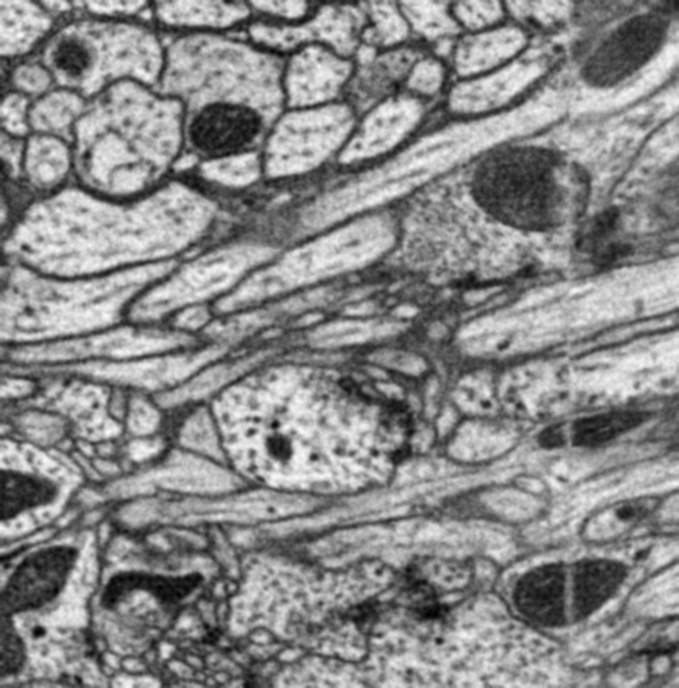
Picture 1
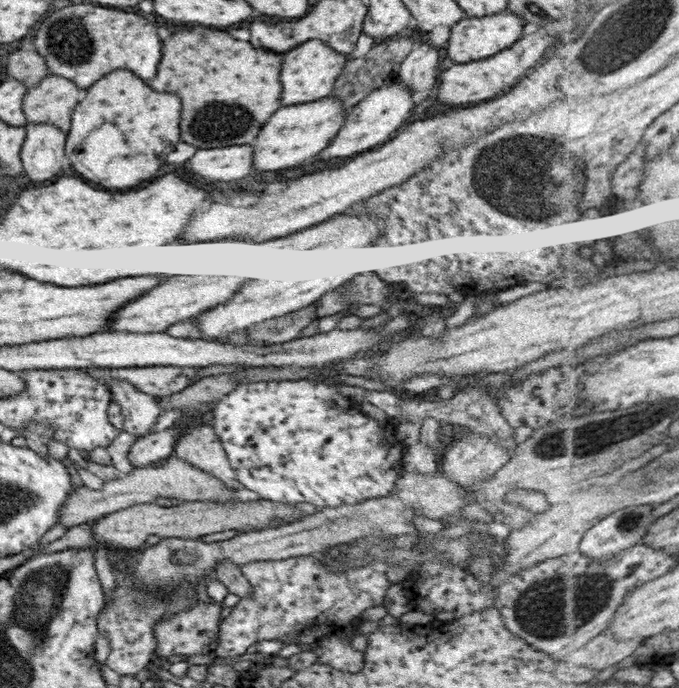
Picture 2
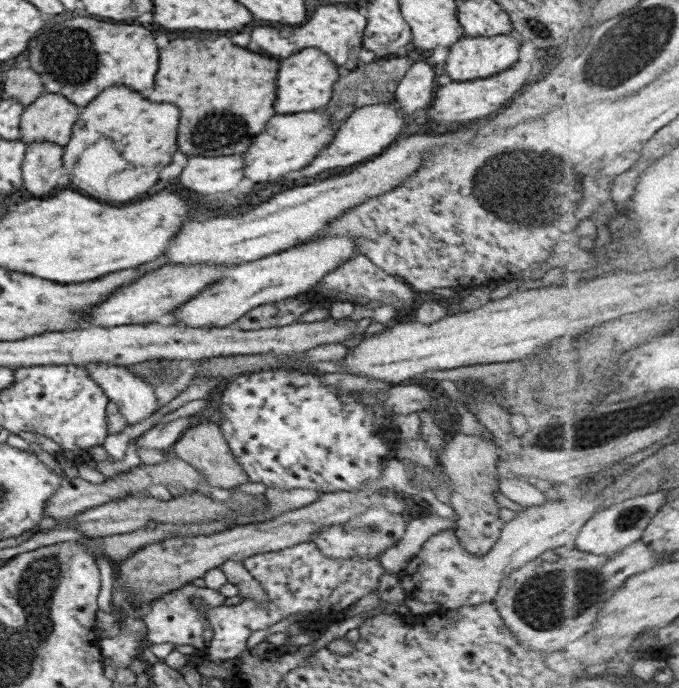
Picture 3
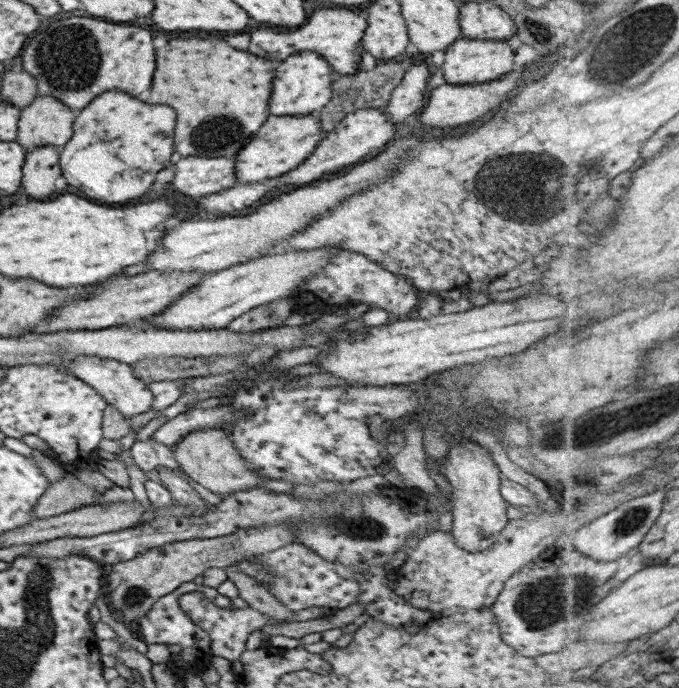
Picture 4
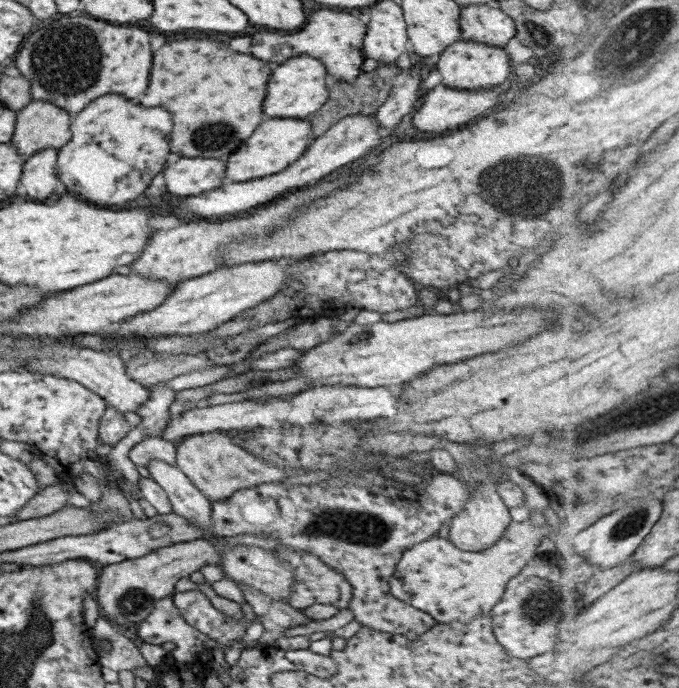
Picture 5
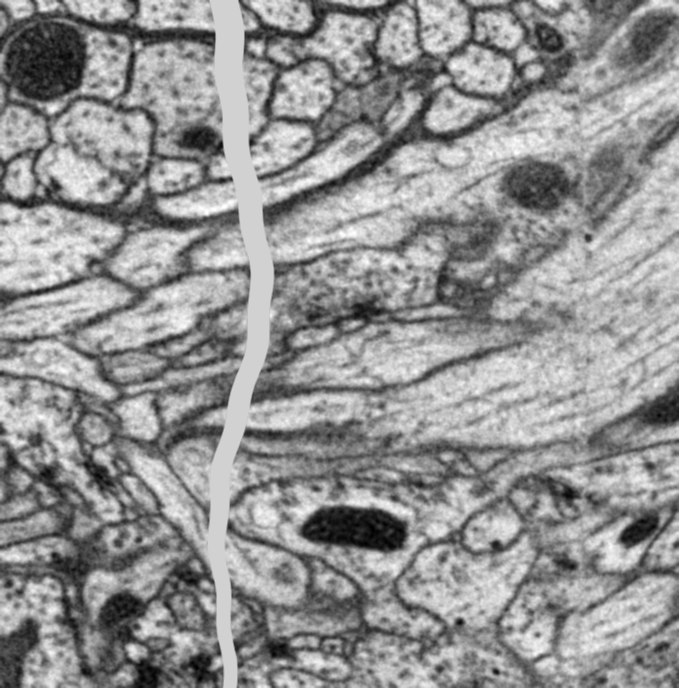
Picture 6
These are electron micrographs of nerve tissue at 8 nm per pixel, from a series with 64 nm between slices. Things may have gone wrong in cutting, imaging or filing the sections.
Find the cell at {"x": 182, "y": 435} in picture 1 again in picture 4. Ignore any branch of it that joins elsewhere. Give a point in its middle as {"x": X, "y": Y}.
{"x": 207, "y": 457}

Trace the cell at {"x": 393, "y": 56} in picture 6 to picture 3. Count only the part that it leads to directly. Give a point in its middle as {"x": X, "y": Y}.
{"x": 386, "y": 34}

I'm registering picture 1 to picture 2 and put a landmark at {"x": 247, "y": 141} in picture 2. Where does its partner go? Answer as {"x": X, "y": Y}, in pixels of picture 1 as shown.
{"x": 247, "y": 149}

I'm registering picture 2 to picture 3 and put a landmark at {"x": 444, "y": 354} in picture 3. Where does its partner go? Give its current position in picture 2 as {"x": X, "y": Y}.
{"x": 445, "y": 364}

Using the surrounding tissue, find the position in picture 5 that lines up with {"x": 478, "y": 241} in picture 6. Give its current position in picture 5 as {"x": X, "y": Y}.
{"x": 455, "y": 241}

